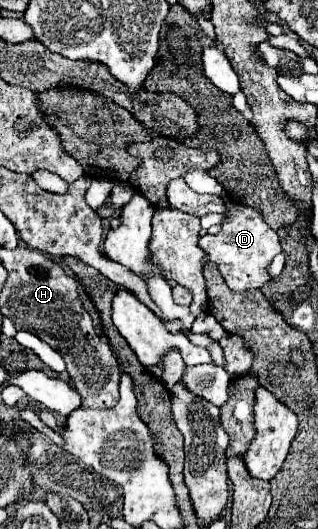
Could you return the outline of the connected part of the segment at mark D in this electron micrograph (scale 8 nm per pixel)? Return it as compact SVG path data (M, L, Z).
M225 198L223 202L227 208L227 220L221 224L221 232L215 236L211 236L211 234L203 236L199 240L199 248L207 254L207 258L211 262L217 264L223 280L227 282L227 286L231 290L243 292L243 290L261 288L263 284L267 284L271 280L267 274L267 266L281 252L279 236L255 212L255 208L231 202L229 198Z

